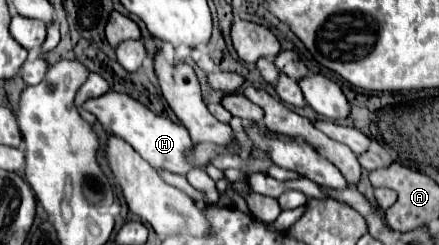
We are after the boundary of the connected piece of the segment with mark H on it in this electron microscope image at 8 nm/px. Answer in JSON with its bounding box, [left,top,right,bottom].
[83,90,193,175]

